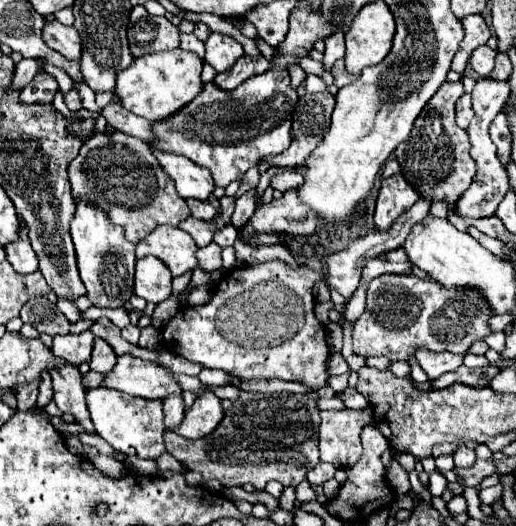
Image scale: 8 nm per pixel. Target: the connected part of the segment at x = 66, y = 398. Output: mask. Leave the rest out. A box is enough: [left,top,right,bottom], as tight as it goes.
[49,363,93,431]

